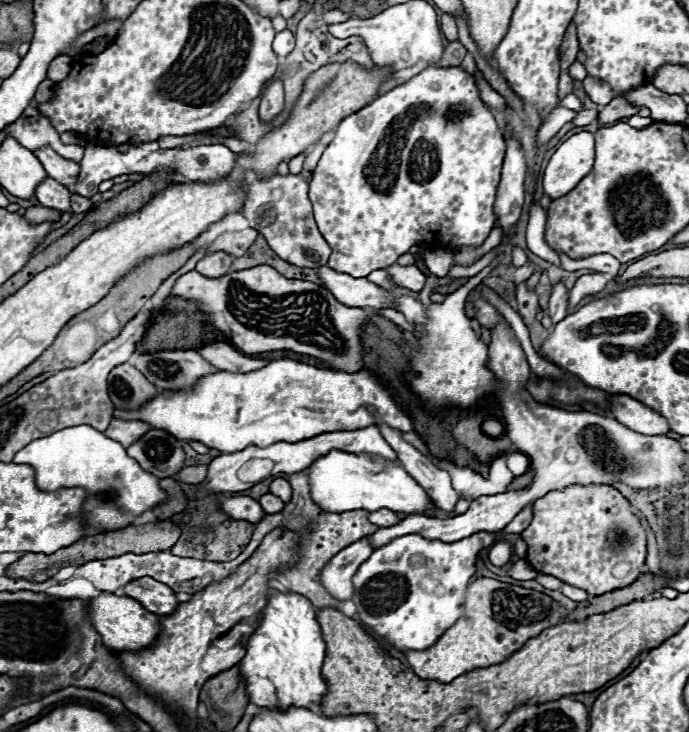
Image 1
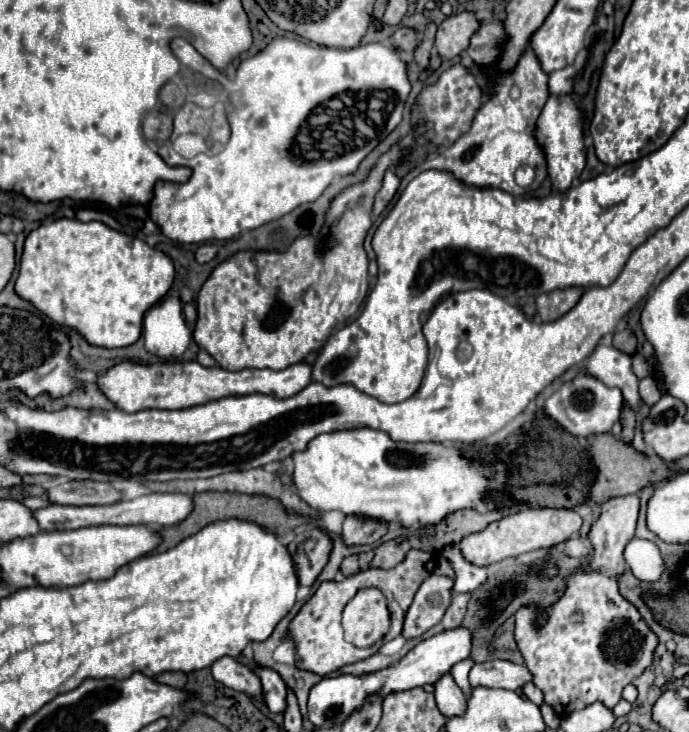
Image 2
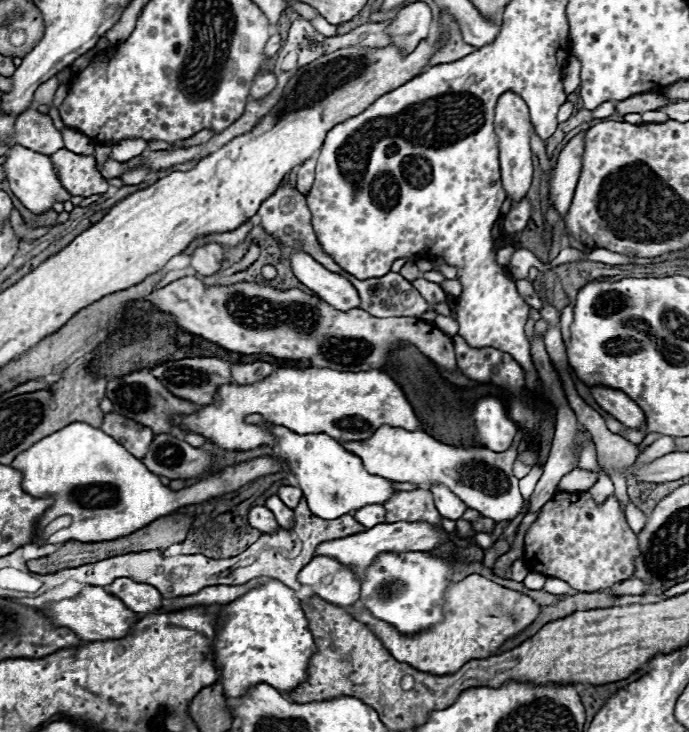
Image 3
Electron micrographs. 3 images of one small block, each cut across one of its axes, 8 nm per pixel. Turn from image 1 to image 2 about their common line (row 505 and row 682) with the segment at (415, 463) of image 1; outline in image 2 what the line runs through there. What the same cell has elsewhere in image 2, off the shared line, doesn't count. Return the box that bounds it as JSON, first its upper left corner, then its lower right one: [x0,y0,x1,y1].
[434,674,464,716]

